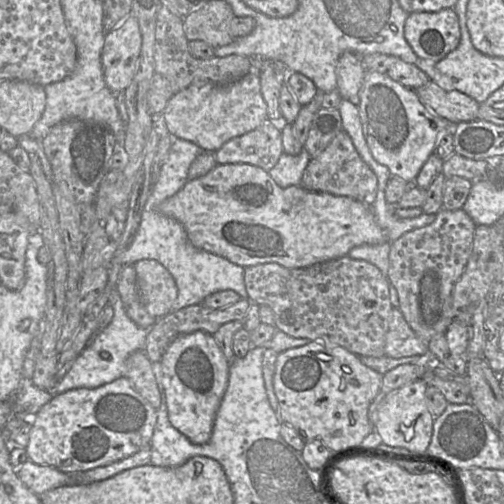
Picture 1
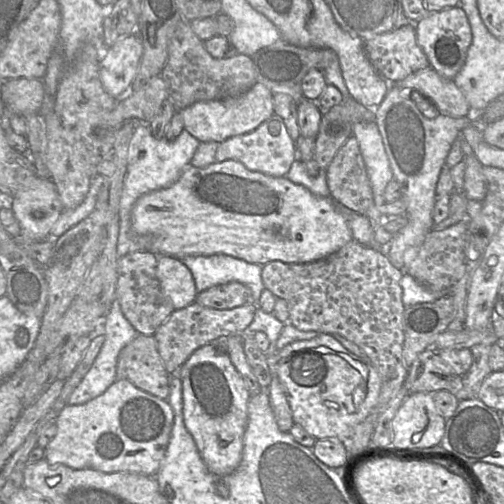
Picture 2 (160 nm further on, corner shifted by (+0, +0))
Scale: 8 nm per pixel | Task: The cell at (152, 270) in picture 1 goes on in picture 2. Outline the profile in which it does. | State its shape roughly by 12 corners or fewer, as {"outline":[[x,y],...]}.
{"outline":[[158,255],[156,275],[175,310],[196,300],[193,275],[180,259]]}

